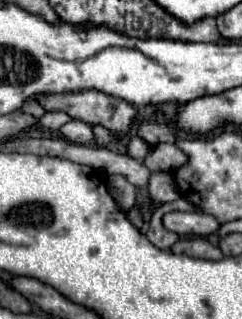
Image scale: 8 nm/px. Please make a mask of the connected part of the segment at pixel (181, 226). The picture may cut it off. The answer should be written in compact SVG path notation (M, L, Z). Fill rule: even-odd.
M167 212L163 216L163 226L169 232L177 232L181 236L209 236L217 232L219 222L211 214L205 212Z

